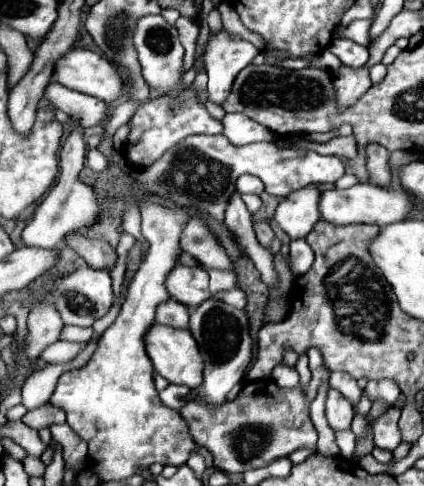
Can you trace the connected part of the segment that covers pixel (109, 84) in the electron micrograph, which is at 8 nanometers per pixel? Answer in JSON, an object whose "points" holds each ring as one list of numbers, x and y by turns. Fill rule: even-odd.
{"points":[[72,49,58,59,54,81,106,103,116,101,124,89,124,81,116,67,102,55,88,49]]}

